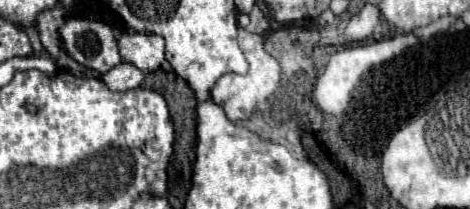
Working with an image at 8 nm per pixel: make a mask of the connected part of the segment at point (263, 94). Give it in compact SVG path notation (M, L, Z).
M240 29L238 31L238 43L240 43L240 49L246 53L246 59L250 63L250 71L246 75L234 75L234 73L222 75L210 91L212 101L224 109L224 113L230 121L250 119L256 111L256 105L266 101L266 97L276 91L278 81L280 81L280 65L272 55L268 55L264 51L264 37L262 35Z

